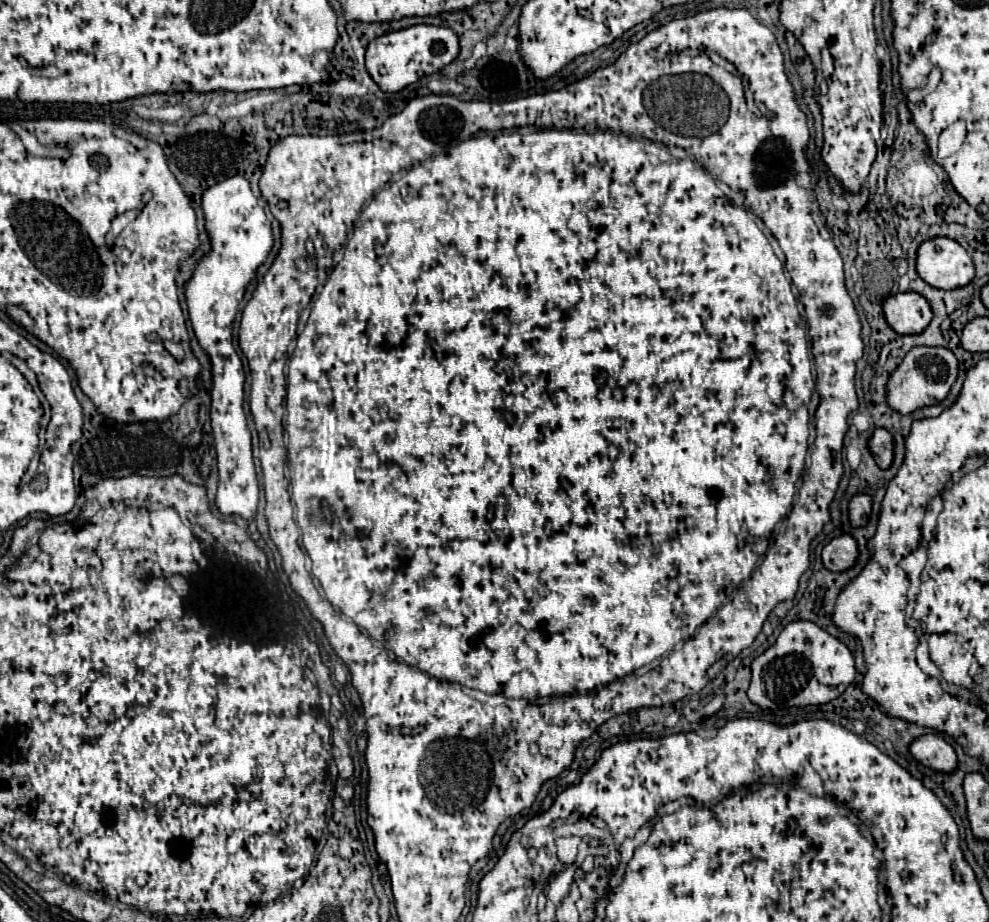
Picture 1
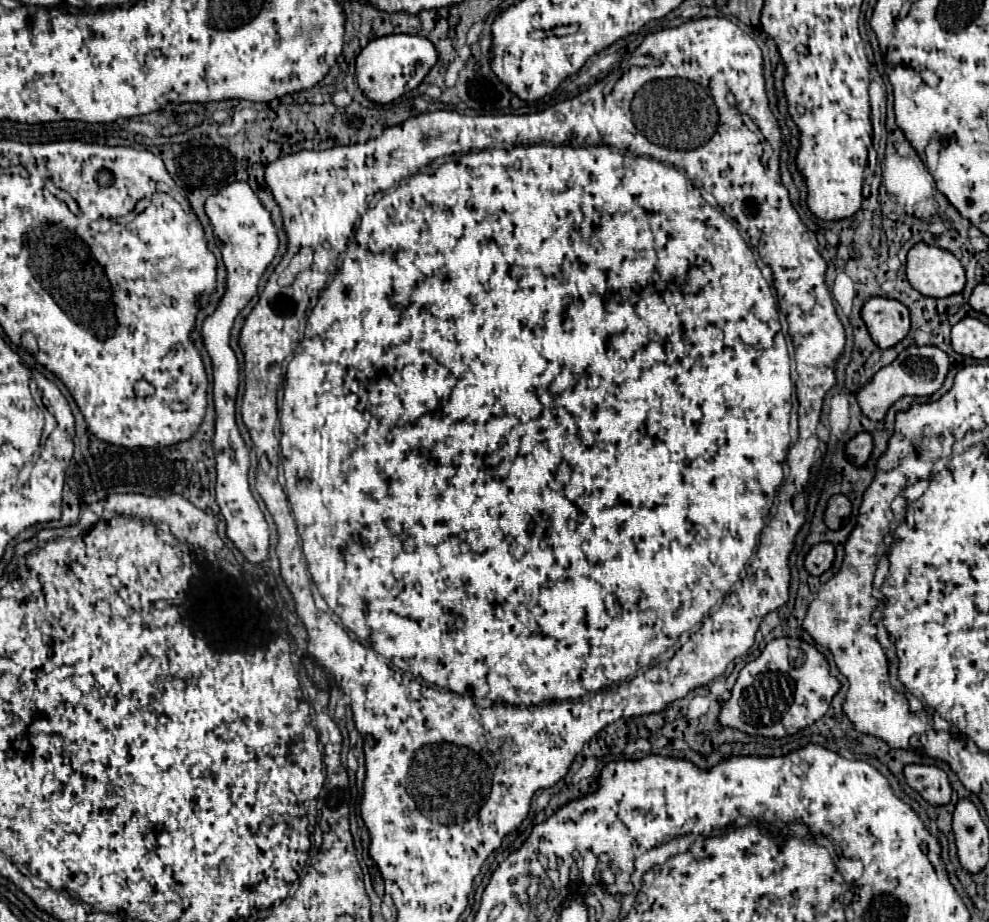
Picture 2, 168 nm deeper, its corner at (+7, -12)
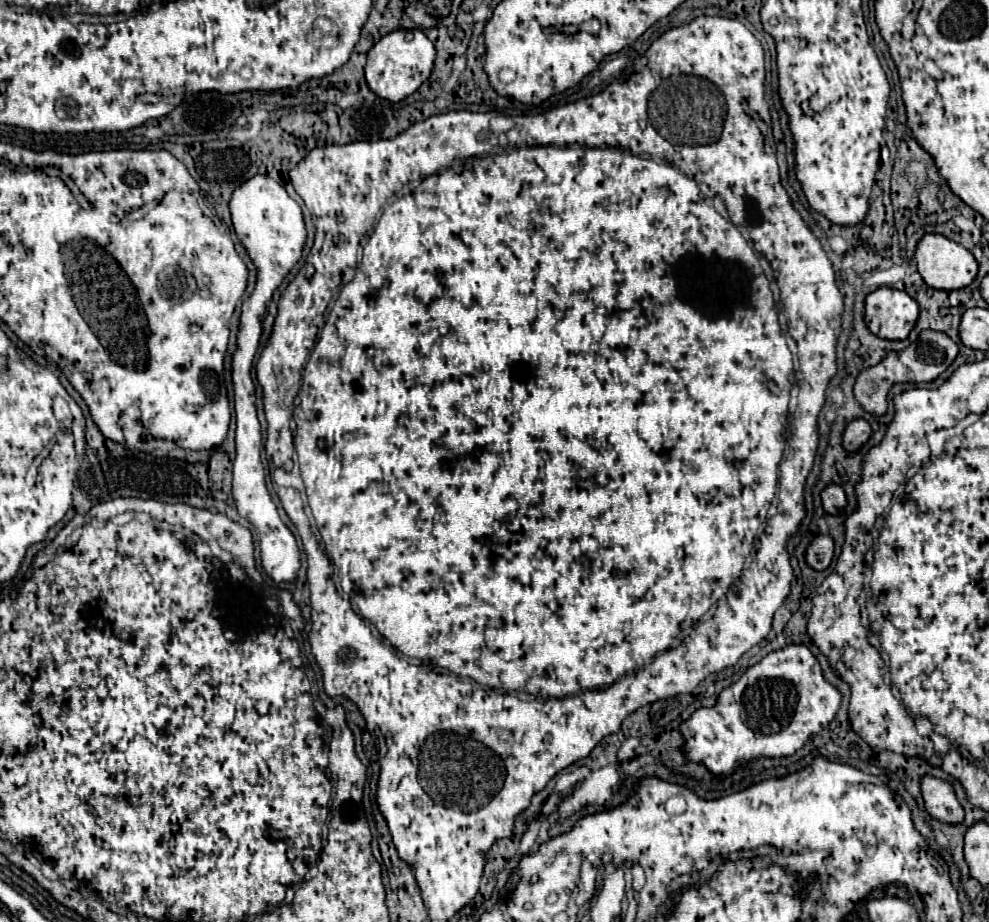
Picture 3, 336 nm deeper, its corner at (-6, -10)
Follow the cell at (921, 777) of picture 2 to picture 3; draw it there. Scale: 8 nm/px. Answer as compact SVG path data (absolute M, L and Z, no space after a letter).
M926 774L922 778L922 796L926 802L926 810L934 818L942 822L950 822L950 824L958 824L964 820L964 810L950 782Z

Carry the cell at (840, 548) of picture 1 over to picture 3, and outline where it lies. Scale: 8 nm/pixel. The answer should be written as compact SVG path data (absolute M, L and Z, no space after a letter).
M824 534L814 538L814 542L808 546L806 562L814 570L826 570L830 566L832 558L834 558L834 540L830 536L824 536Z

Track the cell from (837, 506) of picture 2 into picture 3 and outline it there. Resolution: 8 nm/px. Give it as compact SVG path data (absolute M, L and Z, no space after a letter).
M832 484L822 492L822 506L832 516L838 516L846 508L846 504L848 504L848 500L846 500L846 494L844 494L842 486Z

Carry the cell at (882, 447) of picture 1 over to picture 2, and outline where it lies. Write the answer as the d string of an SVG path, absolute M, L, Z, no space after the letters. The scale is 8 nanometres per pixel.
M867 432L857 434L855 438L851 438L845 444L845 454L847 454L849 462L855 464L855 466L863 466L867 462L867 458L869 458L871 450L873 450L873 440L871 440L871 436Z

